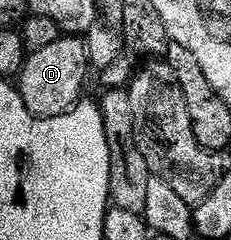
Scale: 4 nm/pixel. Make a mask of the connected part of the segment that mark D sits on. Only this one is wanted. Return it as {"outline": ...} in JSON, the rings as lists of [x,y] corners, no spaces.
{"outline":[[[60,35],[57,42],[52,42],[42,50],[28,55],[22,74],[17,77],[17,87],[25,106],[40,120],[57,118],[70,112],[80,103],[83,92],[83,79],[89,73],[87,45],[80,37]]]}

